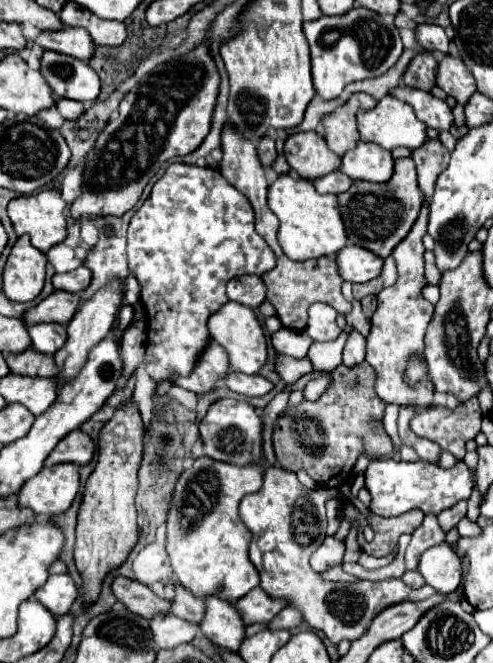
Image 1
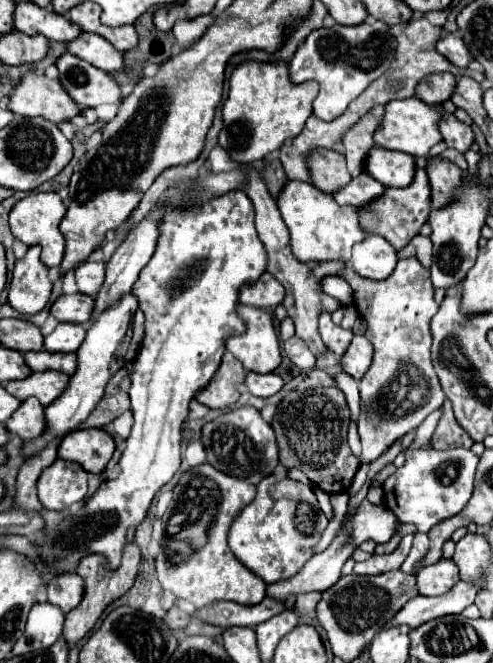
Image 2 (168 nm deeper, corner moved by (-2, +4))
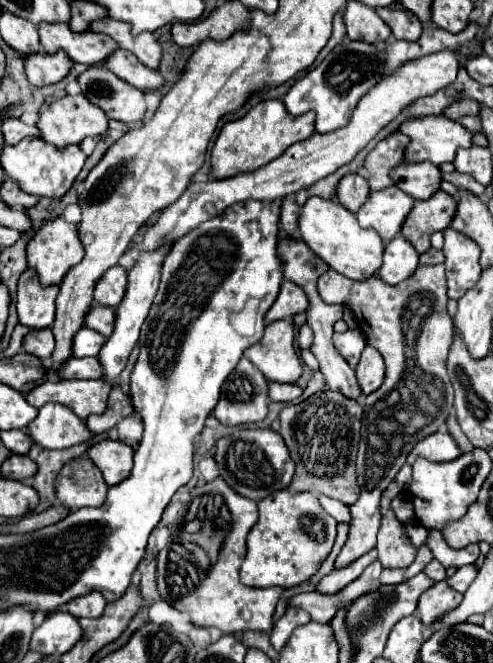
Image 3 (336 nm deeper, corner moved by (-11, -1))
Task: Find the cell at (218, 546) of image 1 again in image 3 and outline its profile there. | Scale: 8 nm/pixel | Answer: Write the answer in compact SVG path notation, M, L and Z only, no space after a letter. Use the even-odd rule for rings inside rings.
M222 478L214 482L202 482L190 492L190 502L178 514L176 524L182 524L184 532L192 534L190 540L198 544L208 556L208 574L190 576L182 574L182 566L174 564L166 554L158 560L158 592L176 610L186 612L194 626L218 628L226 634L242 630L270 632L274 628L274 610L282 588L248 588L240 582L238 570L246 556L246 536L258 520L258 504L250 498L236 494Z

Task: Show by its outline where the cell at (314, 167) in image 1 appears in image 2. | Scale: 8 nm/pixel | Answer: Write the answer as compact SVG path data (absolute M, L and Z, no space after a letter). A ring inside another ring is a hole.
M311 149L307 155L307 167L311 183L325 193L335 193L335 189L341 189L341 185L351 181L351 175L345 167L345 157L333 149Z

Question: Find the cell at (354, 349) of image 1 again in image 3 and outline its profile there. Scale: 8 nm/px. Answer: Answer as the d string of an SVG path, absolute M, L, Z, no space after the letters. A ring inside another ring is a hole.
M366 346L362 352L362 358L356 366L358 384L364 394L372 394L378 390L384 382L384 360L382 354L376 352L372 346Z

